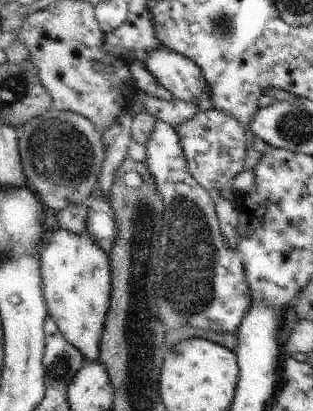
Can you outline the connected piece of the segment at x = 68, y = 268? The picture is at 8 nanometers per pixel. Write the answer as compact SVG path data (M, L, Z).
M61 227L47 235L40 257L42 290L48 314L63 337L82 352L86 364L99 360L109 313L112 277L109 256L86 233L75 235Z

